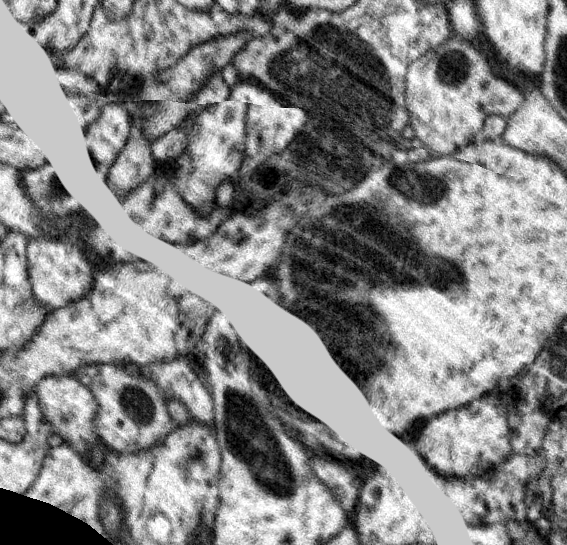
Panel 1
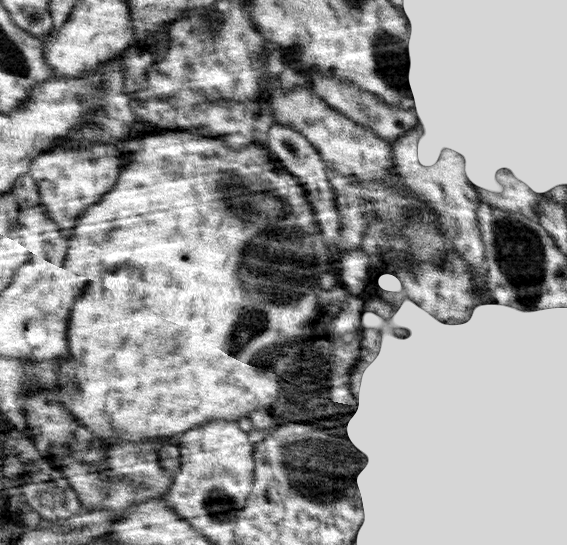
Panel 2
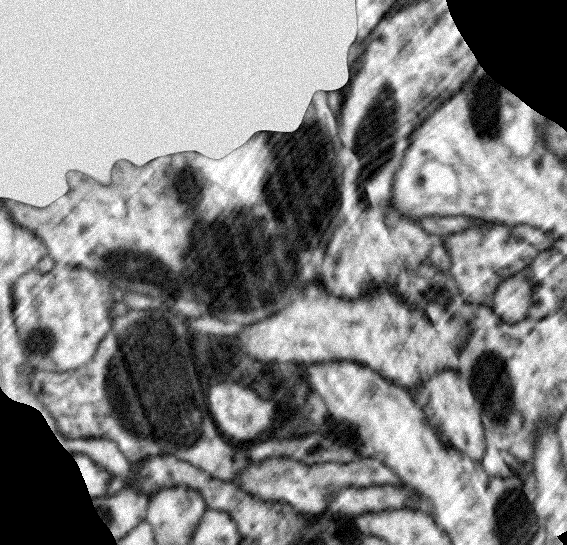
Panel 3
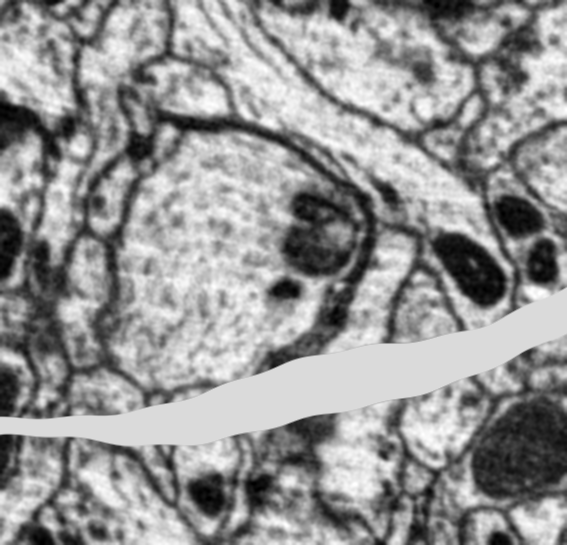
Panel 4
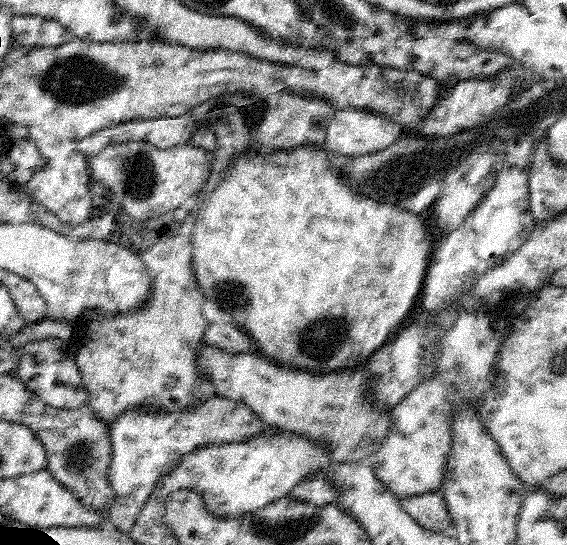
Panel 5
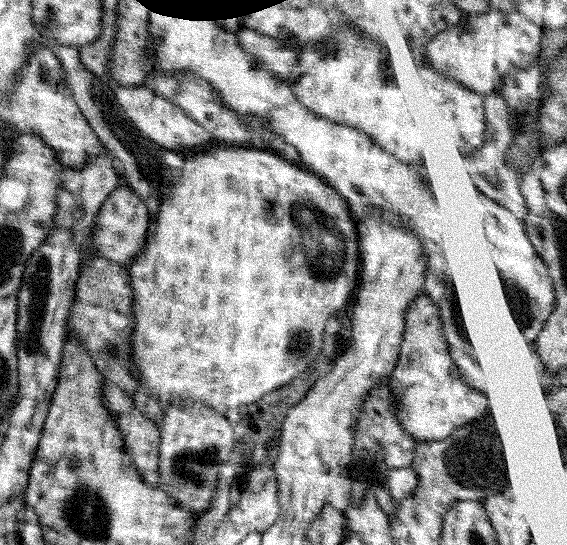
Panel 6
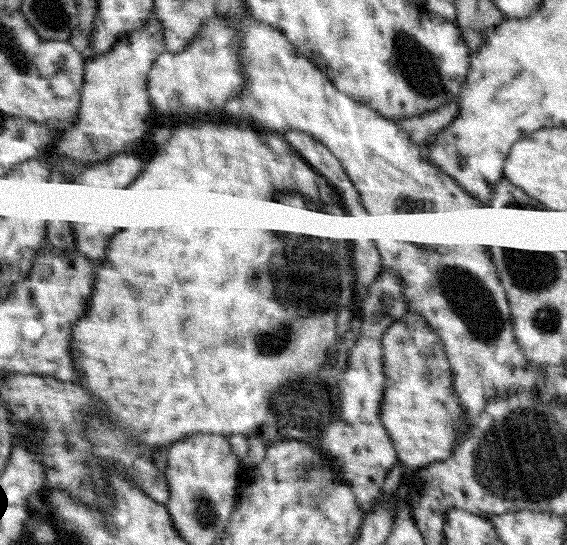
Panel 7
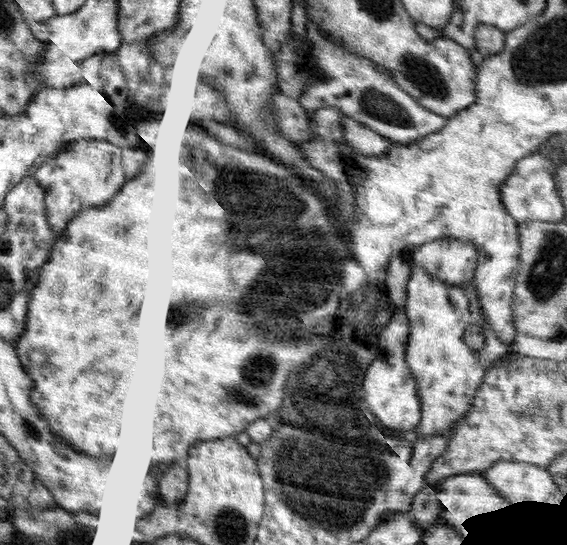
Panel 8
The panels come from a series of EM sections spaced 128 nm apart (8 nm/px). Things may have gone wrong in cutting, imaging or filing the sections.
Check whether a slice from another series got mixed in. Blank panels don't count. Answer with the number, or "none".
none

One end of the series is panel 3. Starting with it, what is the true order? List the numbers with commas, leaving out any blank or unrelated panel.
3, 1, 8, 2, 7, 4, 6, 5

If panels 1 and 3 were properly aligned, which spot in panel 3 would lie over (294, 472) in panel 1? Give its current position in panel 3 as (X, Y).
(369, 102)

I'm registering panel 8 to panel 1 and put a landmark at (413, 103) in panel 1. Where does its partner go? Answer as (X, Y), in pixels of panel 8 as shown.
(252, 483)

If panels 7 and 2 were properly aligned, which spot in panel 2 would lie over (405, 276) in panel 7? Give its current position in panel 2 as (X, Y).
(390, 254)

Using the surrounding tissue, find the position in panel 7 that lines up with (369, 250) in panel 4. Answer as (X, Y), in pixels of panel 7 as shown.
(368, 278)

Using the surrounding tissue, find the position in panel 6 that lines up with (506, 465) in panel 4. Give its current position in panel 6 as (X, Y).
(476, 457)

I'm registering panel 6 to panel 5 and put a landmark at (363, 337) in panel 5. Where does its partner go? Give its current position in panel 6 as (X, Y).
(323, 197)

